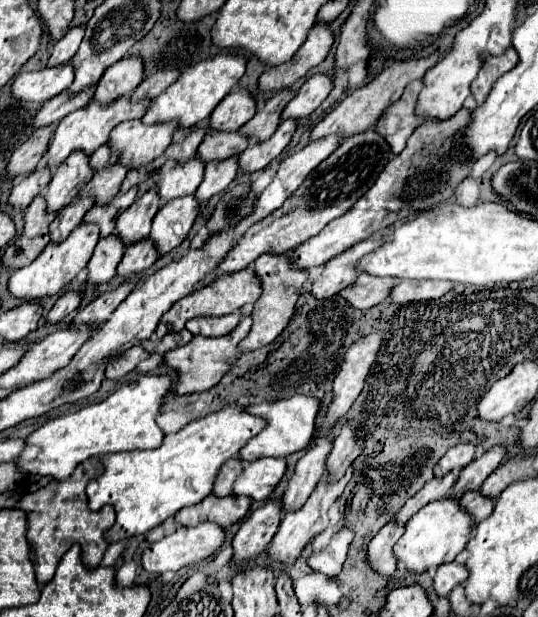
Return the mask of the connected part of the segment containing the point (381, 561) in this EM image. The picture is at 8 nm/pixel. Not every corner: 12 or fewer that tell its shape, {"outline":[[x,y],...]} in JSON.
{"outline":[[388,522],[370,542],[366,564],[392,576],[396,558],[392,546],[404,528]]}

